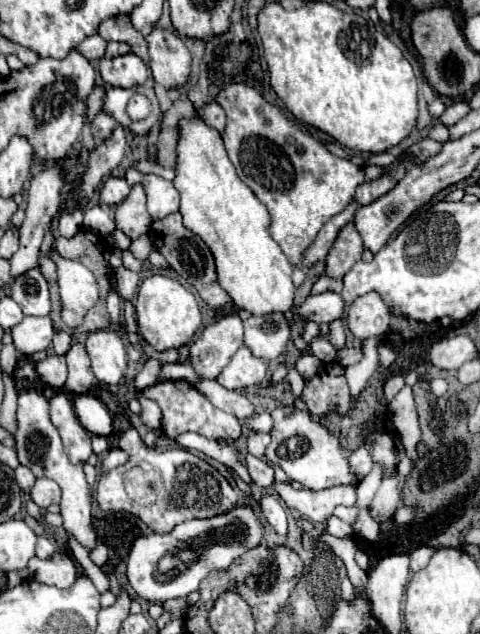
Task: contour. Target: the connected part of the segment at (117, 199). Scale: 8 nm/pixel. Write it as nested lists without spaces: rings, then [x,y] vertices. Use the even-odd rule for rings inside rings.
[[[106,178],[106,182],[102,184],[102,190],[100,190],[100,202],[102,204],[108,204],[108,206],[116,206],[120,204],[130,192],[130,186],[124,178]]]

